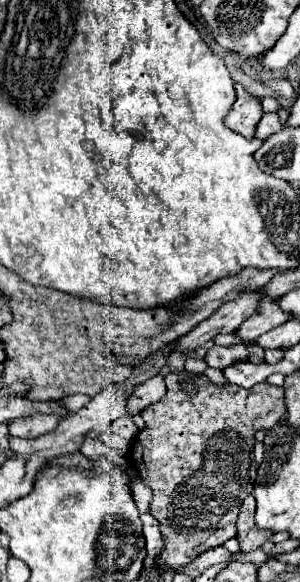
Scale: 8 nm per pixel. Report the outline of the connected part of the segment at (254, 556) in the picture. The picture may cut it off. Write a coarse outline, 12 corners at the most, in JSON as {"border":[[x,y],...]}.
{"border":[[258,548],[248,554],[238,554],[240,562],[254,562],[262,566],[270,556]]}

